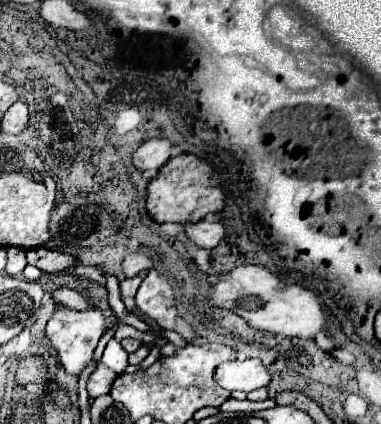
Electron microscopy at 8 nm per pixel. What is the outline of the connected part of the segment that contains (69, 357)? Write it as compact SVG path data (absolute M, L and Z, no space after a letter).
M68 306L58 308L58 310L54 312L54 316L50 318L48 326L46 326L48 340L50 340L52 346L56 348L58 360L60 360L62 366L66 366L66 370L72 372L72 374L80 374L80 372L84 370L84 366L88 366L88 364L92 362L96 344L98 344L98 340L102 338L104 330L106 330L106 318L104 318L100 306L92 306L92 308L84 310L84 312L72 312Z

